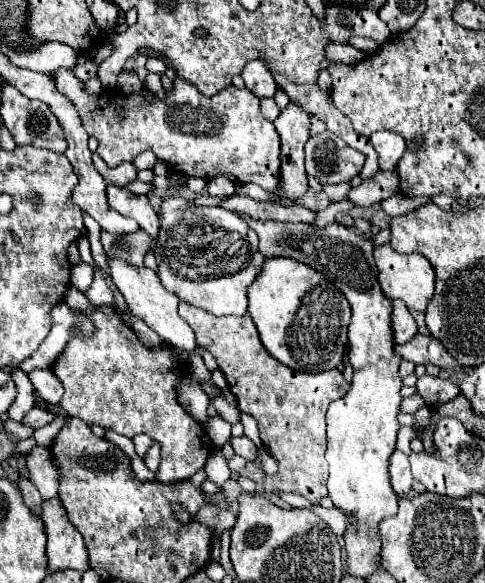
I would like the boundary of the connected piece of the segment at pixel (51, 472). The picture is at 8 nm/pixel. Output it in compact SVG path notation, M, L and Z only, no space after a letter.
M50 447L32 449L32 453L28 455L28 477L40 491L42 499L58 497L60 467L56 467L56 461L52 461Z

